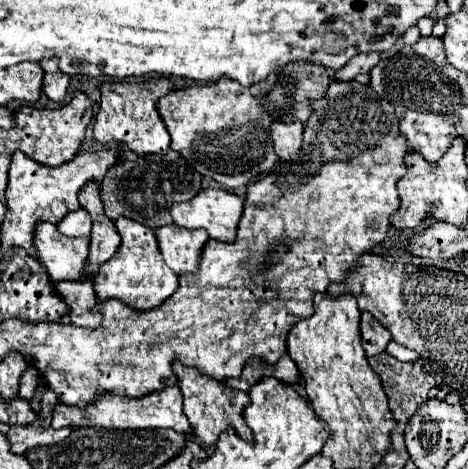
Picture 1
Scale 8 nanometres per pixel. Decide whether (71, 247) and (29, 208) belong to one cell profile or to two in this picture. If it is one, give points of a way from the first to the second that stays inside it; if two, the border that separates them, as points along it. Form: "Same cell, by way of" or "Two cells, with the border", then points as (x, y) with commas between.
Two cells, with the border (36, 257), (36, 249), (34, 249), (33, 242), (37, 222), (41, 219), (42, 221), (50, 222), (57, 225)

